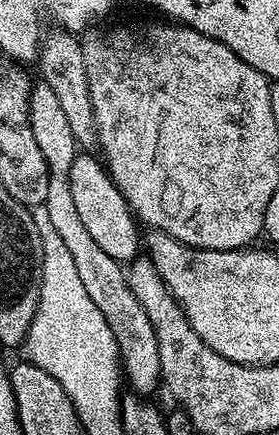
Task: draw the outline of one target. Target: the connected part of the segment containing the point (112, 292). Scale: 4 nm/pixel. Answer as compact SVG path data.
M38 80L30 90L29 120L32 133L39 149L47 161L49 179L47 197L43 206L47 209L51 225L59 232L59 237L66 242L67 249L74 258L75 269L82 280L87 297L98 306L107 325L111 327L112 335L116 337L118 355L121 357L122 374L131 385L130 390L143 397L151 395L161 383L161 362L159 361L159 343L155 335L151 319L143 310L143 305L135 293L131 291L128 274L124 266L108 256L94 240L91 233L84 228L83 221L76 211L76 204L71 192L71 165L74 157L79 154L79 148L71 130L71 124L64 114L56 94L44 80Z

